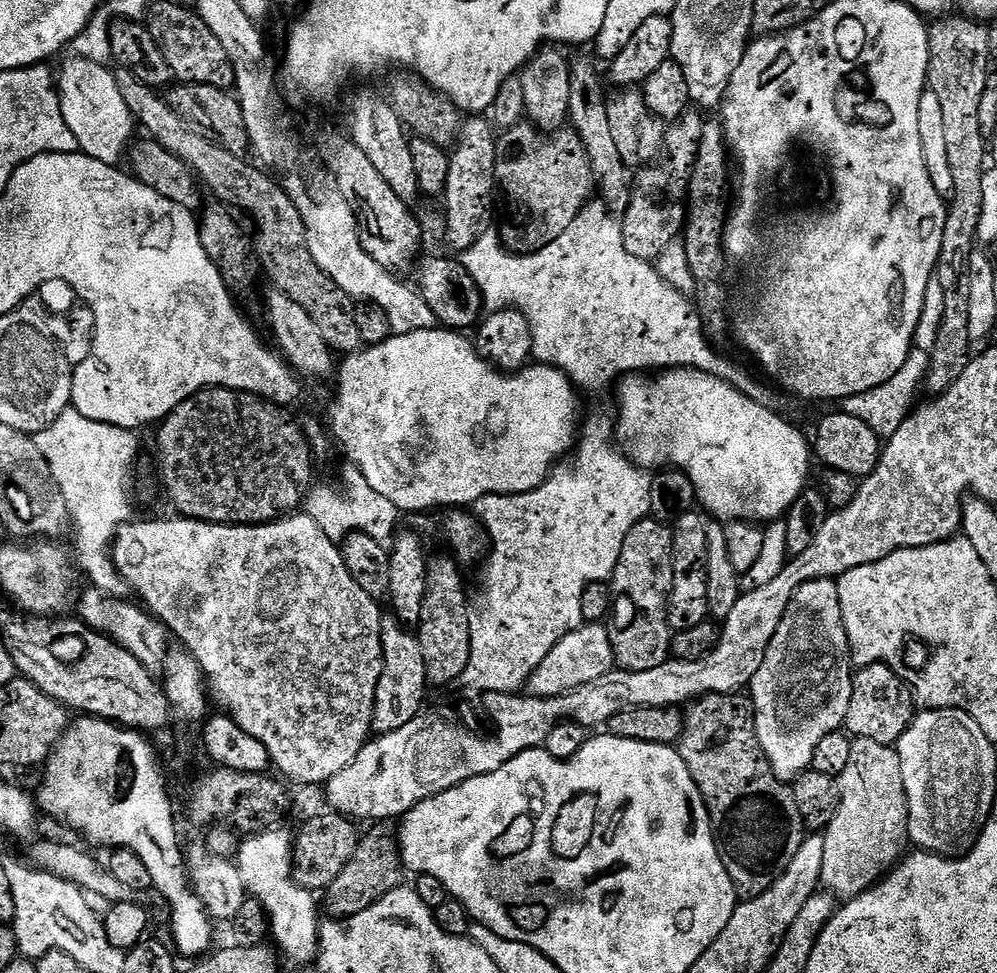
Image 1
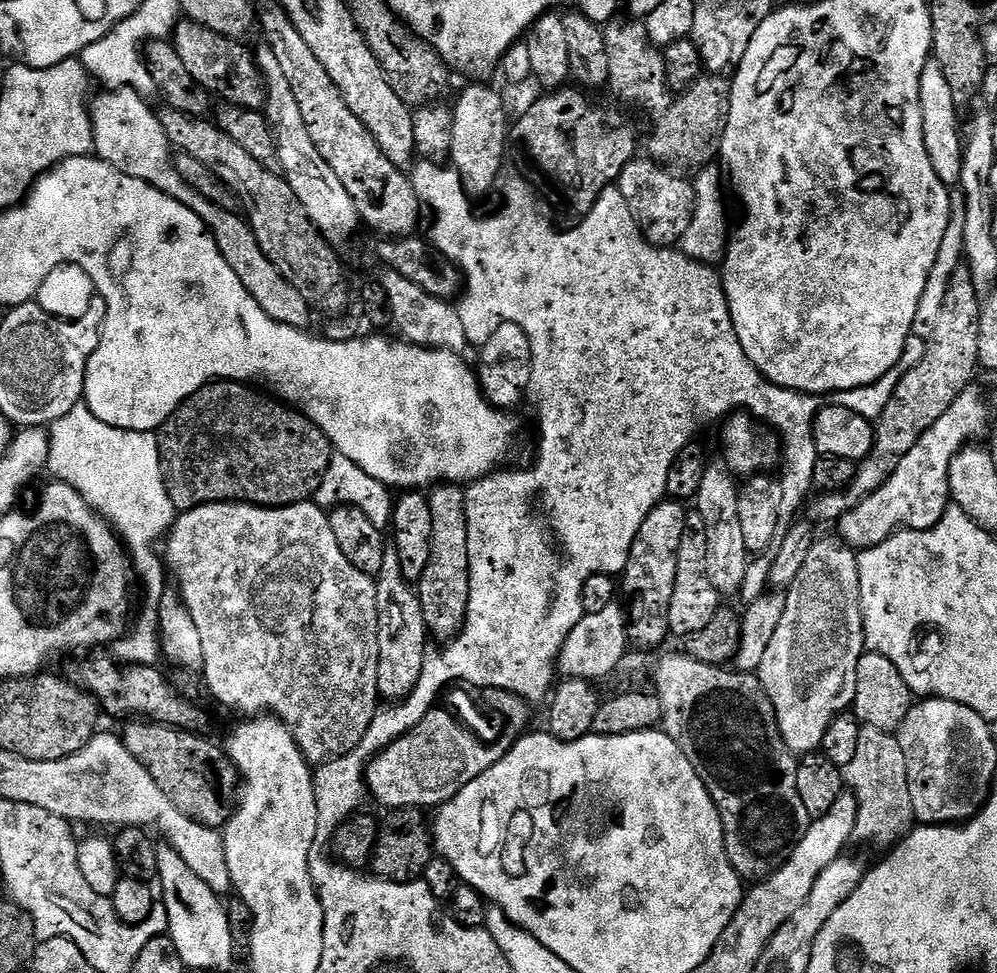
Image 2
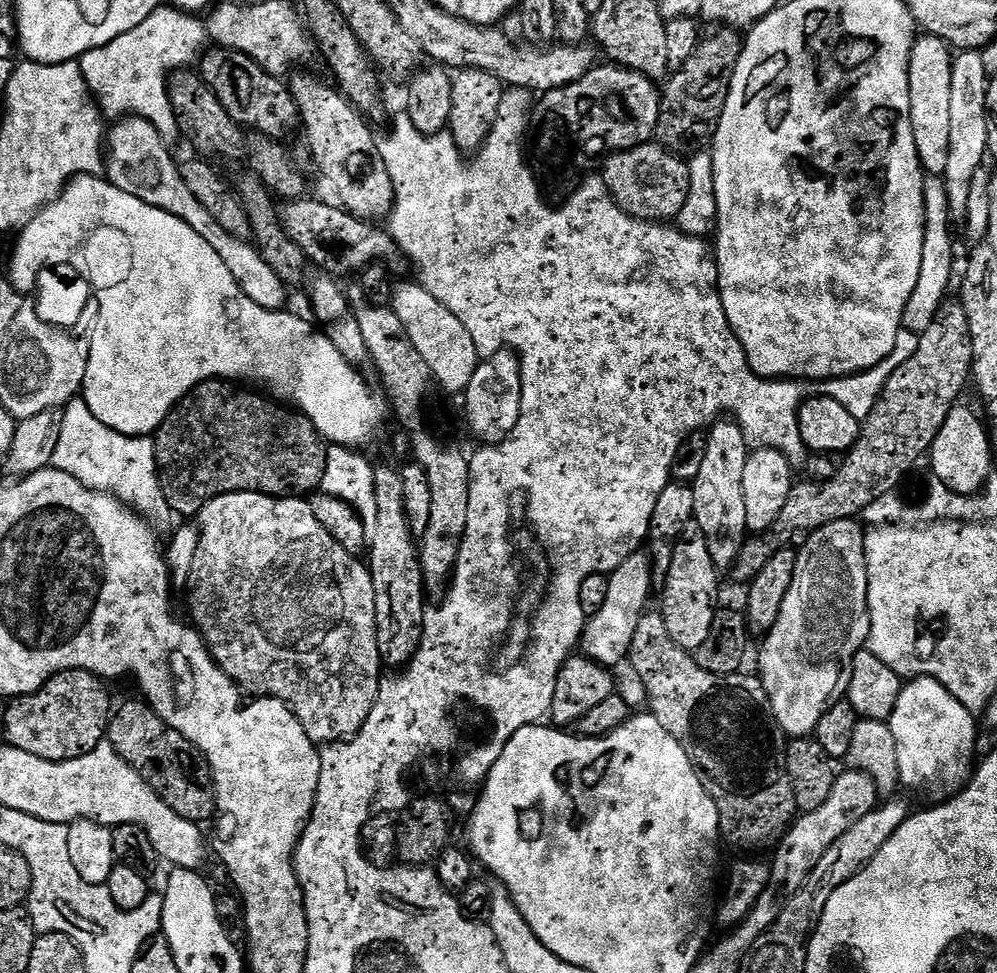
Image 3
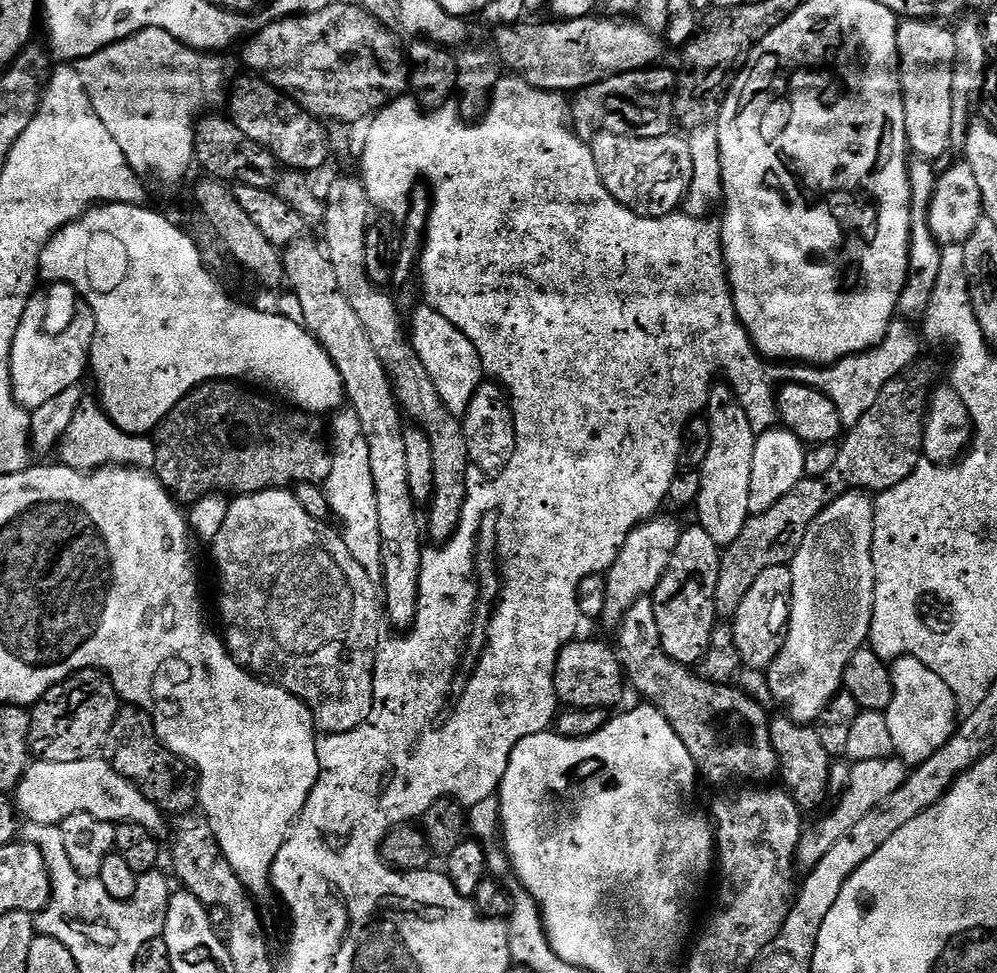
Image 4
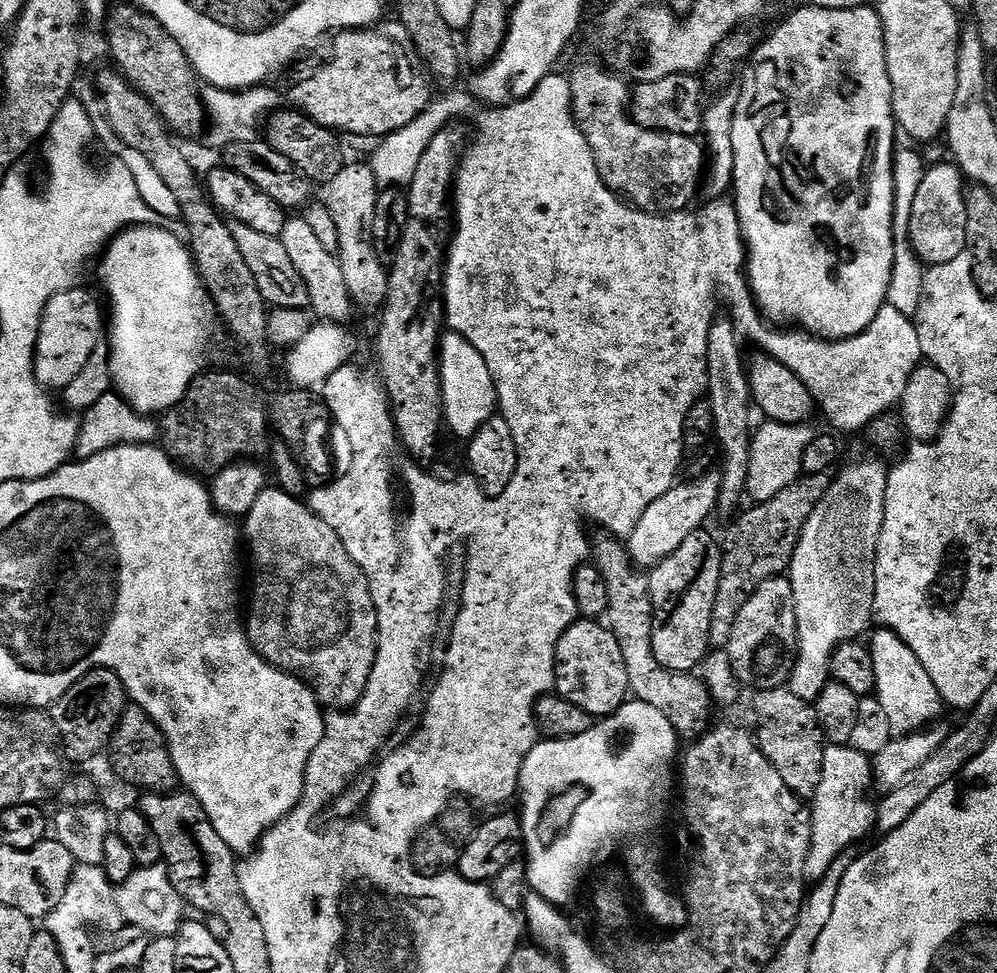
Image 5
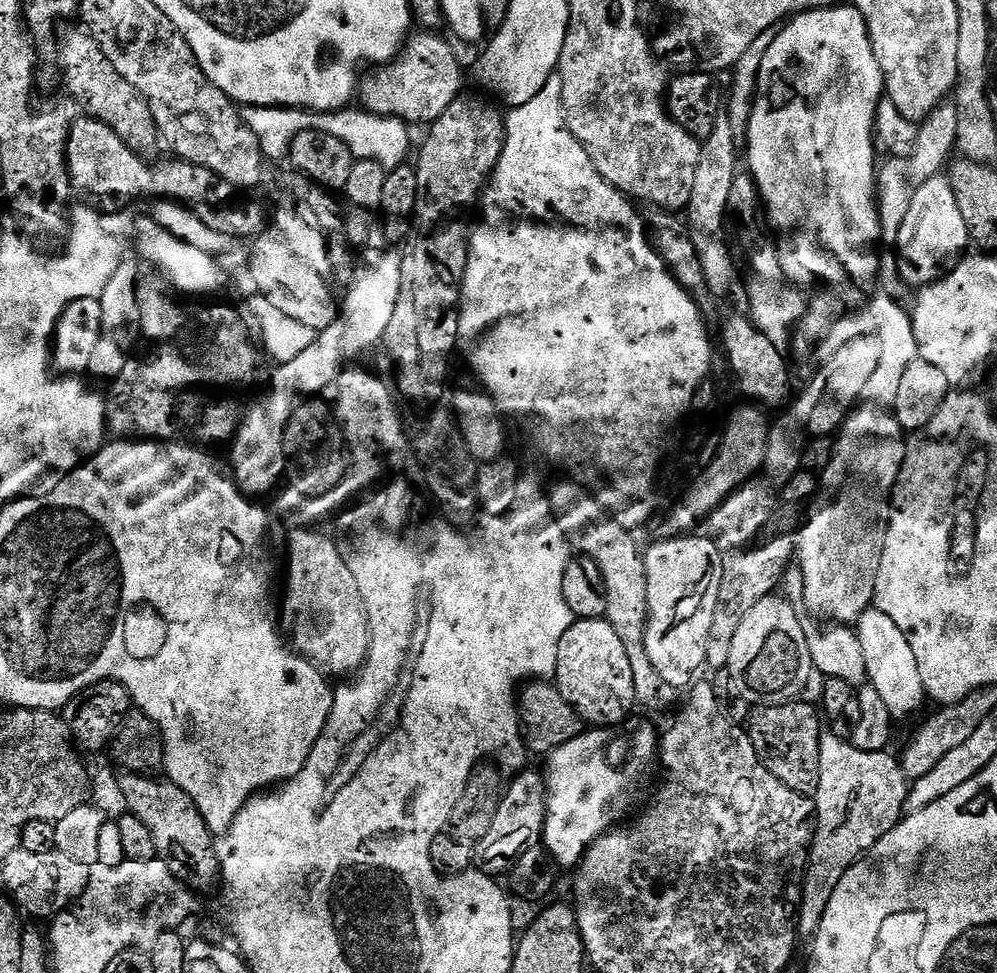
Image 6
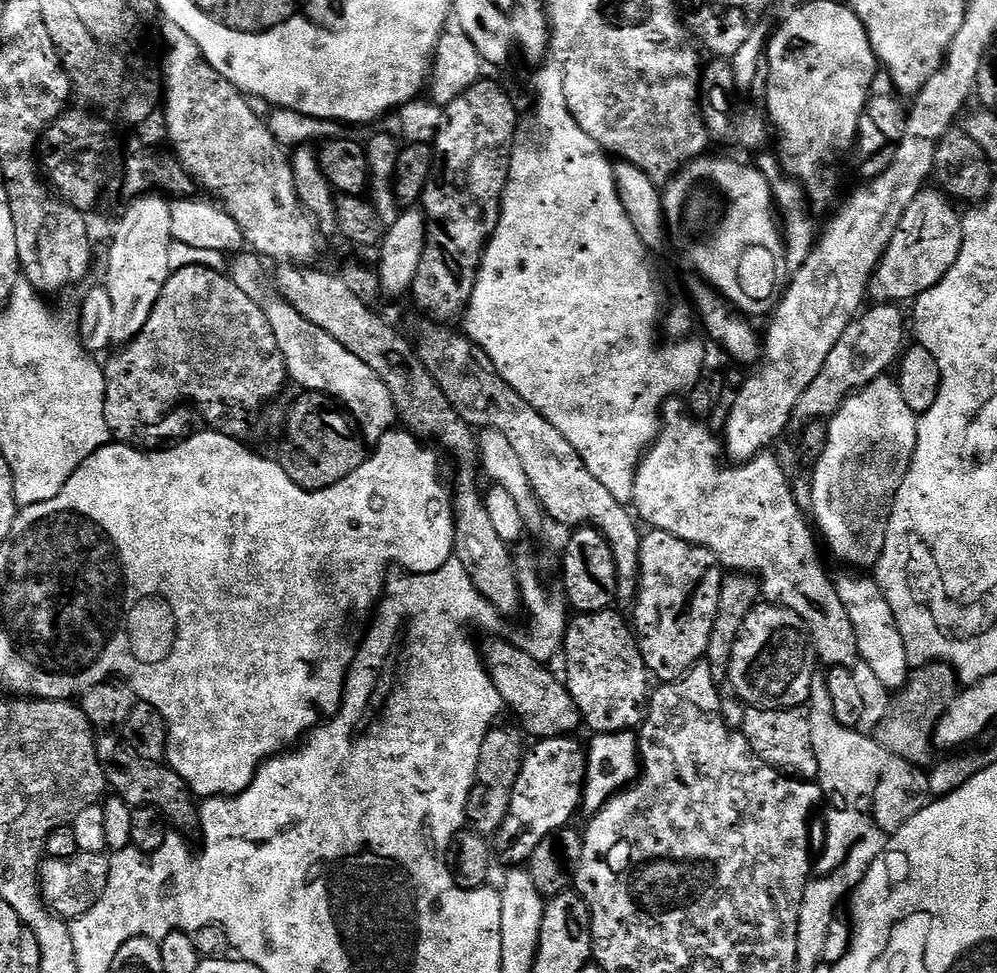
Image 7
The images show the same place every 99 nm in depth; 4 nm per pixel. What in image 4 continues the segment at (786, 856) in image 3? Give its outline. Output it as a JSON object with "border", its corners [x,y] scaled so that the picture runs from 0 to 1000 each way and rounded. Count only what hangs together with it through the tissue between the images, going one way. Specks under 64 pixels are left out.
{"border":[[[873,779],[858,782],[851,790],[851,807],[842,815],[843,823],[840,824],[839,831],[827,843],[820,844],[818,851],[811,850],[802,863],[798,875],[799,893],[806,898],[814,896],[816,890],[820,890],[820,886],[824,886],[828,874],[832,874],[832,869],[837,869],[837,865],[841,865],[841,861],[848,859],[860,845],[869,841],[869,837],[873,837],[873,832],[877,832],[882,826],[889,824],[889,820],[893,820],[893,816],[897,816],[897,812],[901,812],[911,803],[912,792],[912,786],[902,779],[889,781]]]}

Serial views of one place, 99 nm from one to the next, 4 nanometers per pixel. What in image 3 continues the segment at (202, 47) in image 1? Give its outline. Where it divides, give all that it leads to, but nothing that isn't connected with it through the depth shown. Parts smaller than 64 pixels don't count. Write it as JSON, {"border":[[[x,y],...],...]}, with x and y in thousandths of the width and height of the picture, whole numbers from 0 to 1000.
{"border":[[[220,47],[210,48],[200,63],[199,77],[218,99],[227,117],[250,137],[269,140],[281,146],[296,132],[298,135],[301,115],[297,112],[297,103],[290,87],[282,79],[273,78],[267,71],[258,68],[247,60],[247,55],[228,53]]]}

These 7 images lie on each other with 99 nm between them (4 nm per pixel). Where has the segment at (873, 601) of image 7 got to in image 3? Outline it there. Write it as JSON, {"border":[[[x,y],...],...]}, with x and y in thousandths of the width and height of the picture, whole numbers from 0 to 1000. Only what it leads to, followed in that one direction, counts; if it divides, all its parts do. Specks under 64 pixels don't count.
{"border":[[[932,695],[912,698],[904,706],[899,729],[889,741],[897,754],[904,807],[908,811],[924,810],[935,824],[950,824],[966,814],[977,793],[975,776],[979,773],[979,740],[976,732],[969,730],[969,726],[965,726],[965,721],[961,721],[961,717],[957,717],[940,699]]]}

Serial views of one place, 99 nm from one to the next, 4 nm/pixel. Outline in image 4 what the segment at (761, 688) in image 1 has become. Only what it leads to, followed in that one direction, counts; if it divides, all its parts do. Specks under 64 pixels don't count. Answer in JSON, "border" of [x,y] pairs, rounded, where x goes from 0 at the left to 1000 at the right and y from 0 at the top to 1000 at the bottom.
{"border":[[[860,504],[843,510],[808,545],[804,561],[794,575],[794,630],[790,636],[790,651],[780,676],[768,688],[770,707],[783,724],[785,731],[802,744],[817,745],[824,730],[847,706],[847,694],[853,676],[872,661],[875,653],[875,632],[879,614],[879,591],[875,558],[877,557],[877,528],[879,519],[874,509]]]}

